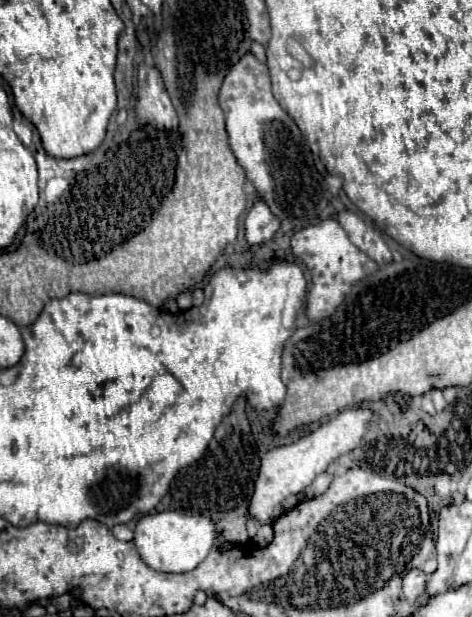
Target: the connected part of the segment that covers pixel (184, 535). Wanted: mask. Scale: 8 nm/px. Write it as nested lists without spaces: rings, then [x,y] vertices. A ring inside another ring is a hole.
[[[161,511],[147,513],[135,525],[135,547],[143,563],[155,571],[163,573],[187,573],[193,571],[209,553],[215,541],[215,523],[200,513],[179,513],[179,511]]]

